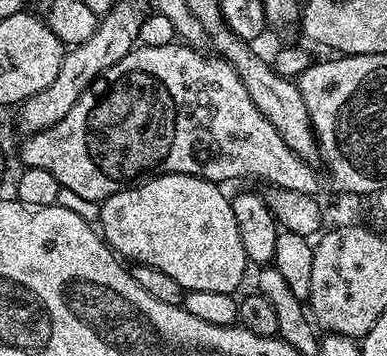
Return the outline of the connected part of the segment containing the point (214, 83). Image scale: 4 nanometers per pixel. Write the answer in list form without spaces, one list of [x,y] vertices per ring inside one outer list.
[[[176,41],[166,46],[138,45],[130,54],[123,56],[123,60],[119,60],[114,66],[107,67],[79,96],[78,102],[71,108],[67,116],[64,116],[63,120],[59,120],[53,127],[47,127],[46,130],[30,133],[25,138],[27,140],[21,146],[22,163],[20,165],[25,168],[44,168],[46,172],[51,172],[51,176],[55,176],[55,180],[59,180],[61,189],[70,190],[79,196],[84,196],[86,200],[100,203],[111,197],[115,192],[136,186],[139,182],[147,182],[150,178],[157,178],[161,174],[190,174],[218,184],[225,183],[225,180],[245,178],[248,174],[254,174],[255,177],[270,182],[268,184],[270,187],[279,190],[294,190],[300,194],[316,195],[318,193],[317,174],[309,167],[312,165],[306,159],[292,154],[287,148],[287,144],[283,144],[283,138],[279,136],[274,126],[255,107],[255,102],[251,100],[250,93],[247,92],[242,78],[235,72],[233,65],[219,57],[201,53],[205,52],[188,44],[178,44]]]

